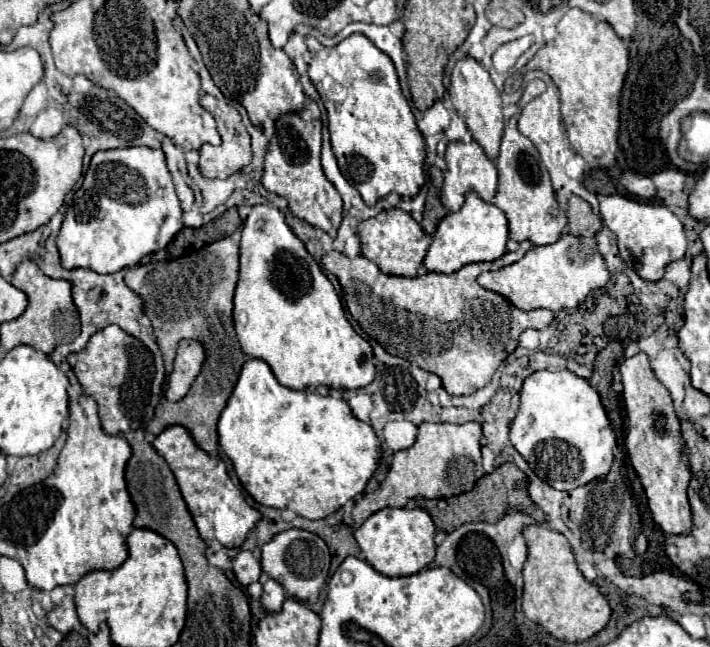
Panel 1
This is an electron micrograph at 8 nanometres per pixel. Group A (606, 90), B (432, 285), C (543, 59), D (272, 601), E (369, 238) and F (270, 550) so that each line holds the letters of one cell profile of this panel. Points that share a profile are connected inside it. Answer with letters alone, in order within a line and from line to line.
A C
B
D
E
F

